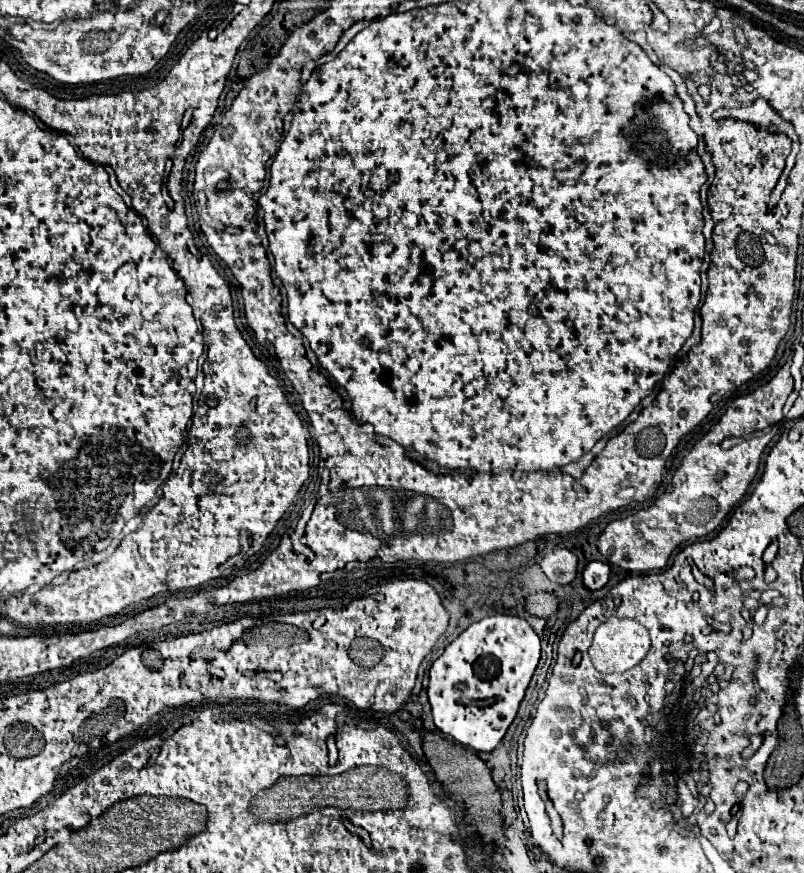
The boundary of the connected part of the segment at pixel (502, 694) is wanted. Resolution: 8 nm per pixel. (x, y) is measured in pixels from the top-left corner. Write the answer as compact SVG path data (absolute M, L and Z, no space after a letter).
M494 614L470 624L452 644L446 646L444 654L430 668L428 698L436 728L452 736L456 742L474 748L476 752L492 752L516 718L524 690L528 688L539 660L540 638L524 618Z

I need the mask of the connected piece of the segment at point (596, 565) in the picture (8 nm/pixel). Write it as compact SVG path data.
M592 560L582 570L582 580L584 580L584 586L588 590L600 590L600 588L604 588L606 582L608 582L608 578L610 578L610 566L606 562Z

